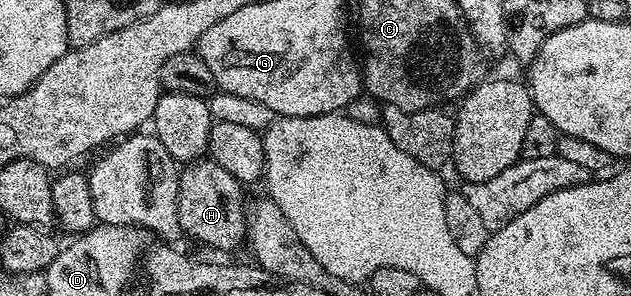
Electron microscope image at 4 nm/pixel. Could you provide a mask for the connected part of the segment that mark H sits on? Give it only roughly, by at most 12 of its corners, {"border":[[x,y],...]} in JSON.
{"border":[[211,159],[179,170],[181,234],[243,242],[242,182]]}

